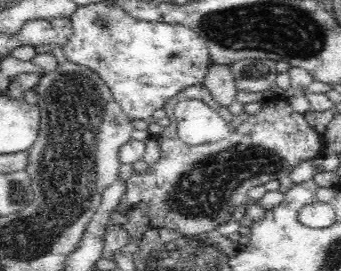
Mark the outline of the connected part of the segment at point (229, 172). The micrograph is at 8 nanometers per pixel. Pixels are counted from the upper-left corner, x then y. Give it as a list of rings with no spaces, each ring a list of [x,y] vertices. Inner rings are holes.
[[[199,83],[179,91],[164,103],[163,108],[171,125],[163,129],[157,139],[161,154],[147,175],[133,175],[125,183],[127,193],[111,211],[105,233],[111,225],[118,223],[124,225],[133,241],[147,229],[157,231],[157,227],[177,227],[180,235],[204,238],[203,233],[215,231],[221,224],[233,219],[235,207],[246,201],[249,189],[289,176],[292,169],[305,160],[315,159],[321,149],[319,133],[313,131],[304,114],[295,112],[283,96],[263,101],[261,110],[255,115],[244,111],[233,115],[226,106],[216,103],[211,92]],[[186,99],[209,103],[230,126],[226,137],[208,145],[186,145],[179,138],[178,121],[174,114],[175,104]]]

